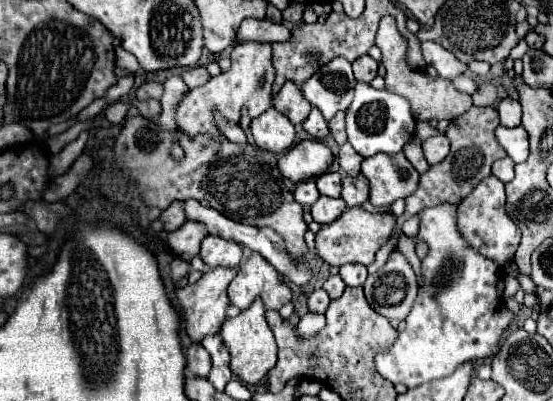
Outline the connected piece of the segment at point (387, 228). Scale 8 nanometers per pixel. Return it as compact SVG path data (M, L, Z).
M351 207L335 221L321 225L321 231L315 235L315 253L321 261L331 267L341 267L345 263L361 263L369 265L375 259L377 249L391 237L395 229L393 213L369 213L363 207Z

